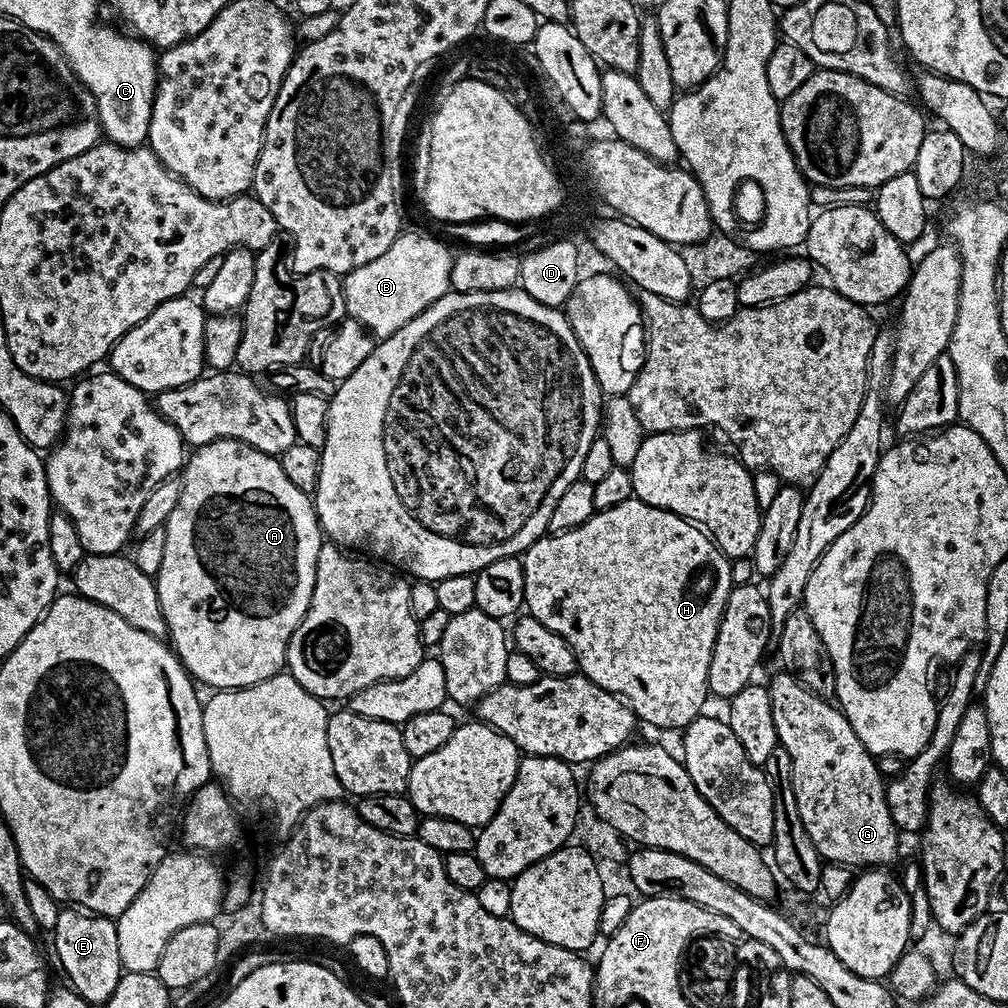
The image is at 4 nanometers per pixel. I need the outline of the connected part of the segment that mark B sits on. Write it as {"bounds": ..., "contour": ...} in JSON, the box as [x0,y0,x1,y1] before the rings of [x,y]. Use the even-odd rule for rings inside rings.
{"bounds":[343,231,453,337],"contour":[[[405,231],[386,254],[366,262],[343,277],[344,306],[351,319],[363,324],[373,337],[392,336],[426,306],[450,291],[453,249],[424,232]]]}

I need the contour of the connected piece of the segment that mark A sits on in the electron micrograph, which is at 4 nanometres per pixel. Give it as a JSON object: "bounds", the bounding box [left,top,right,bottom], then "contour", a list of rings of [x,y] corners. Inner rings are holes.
{"bounds":[154,440,322,690],"contour":[[[215,440],[209,444],[201,444],[196,452],[187,457],[182,469],[178,506],[170,510],[170,518],[164,523],[166,530],[166,558],[162,558],[162,570],[154,577],[158,598],[162,606],[162,614],[168,623],[168,636],[171,647],[181,664],[188,670],[193,681],[201,685],[209,684],[212,690],[227,690],[230,688],[249,688],[252,684],[270,678],[275,672],[285,667],[288,655],[288,639],[302,622],[306,610],[310,606],[310,598],[314,590],[318,550],[322,543],[320,519],[316,516],[316,506],[313,497],[307,492],[298,490],[286,473],[282,470],[279,459],[267,456],[266,453],[242,443],[240,440]]]}

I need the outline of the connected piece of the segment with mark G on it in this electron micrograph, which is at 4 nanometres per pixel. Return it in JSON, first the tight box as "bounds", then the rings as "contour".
{"bounds":[768,675,900,866],"contour":[[[787,675],[774,677],[772,684],[770,683],[770,687],[768,688],[768,693],[772,698],[772,705],[774,706],[774,724],[778,730],[778,738],[780,739],[779,747],[784,748],[786,754],[790,754],[790,758],[792,759],[794,798],[798,798],[798,814],[802,814],[802,826],[806,826],[806,834],[810,834],[810,842],[814,842],[818,854],[825,861],[837,860],[840,864],[864,864],[860,866],[888,866],[884,864],[894,863],[896,860],[896,851],[900,848],[900,840],[898,838],[900,836],[898,835],[894,818],[891,817],[890,806],[887,805],[887,794],[885,792],[886,780],[880,773],[877,757],[871,756],[866,750],[866,746],[862,746],[858,734],[854,734],[850,722],[835,703],[829,702],[823,696],[816,696],[809,688],[801,684],[795,675]]]}

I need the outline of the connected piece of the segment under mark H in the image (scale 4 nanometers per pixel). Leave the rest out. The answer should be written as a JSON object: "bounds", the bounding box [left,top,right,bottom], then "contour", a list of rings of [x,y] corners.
{"bounds":[522,498,734,730],"contour":[[[635,498],[622,502],[618,506],[610,506],[610,510],[595,512],[582,526],[569,532],[545,534],[522,553],[524,561],[524,608],[527,615],[538,618],[542,626],[554,630],[574,650],[579,671],[590,682],[602,686],[602,690],[610,690],[615,696],[625,700],[636,711],[637,721],[653,724],[656,728],[677,728],[683,730],[690,722],[705,711],[704,699],[709,699],[708,679],[710,678],[710,662],[714,654],[714,646],[720,635],[720,619],[724,617],[724,609],[734,587],[732,583],[732,560],[721,550],[711,535],[701,525],[685,520],[683,516],[667,512],[665,508],[655,508]]]}

